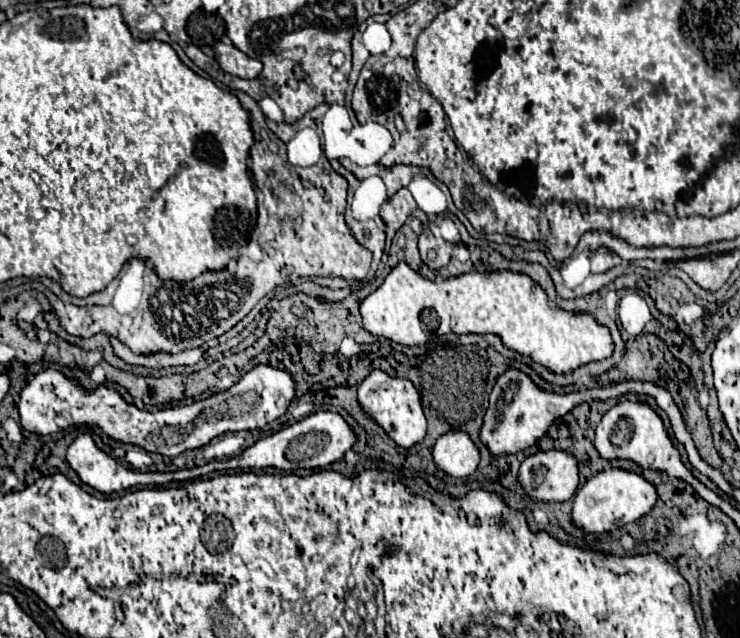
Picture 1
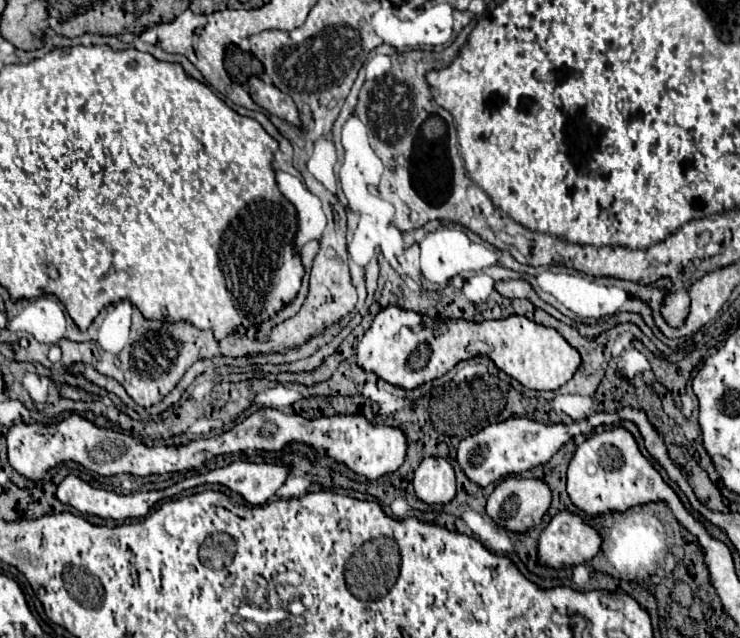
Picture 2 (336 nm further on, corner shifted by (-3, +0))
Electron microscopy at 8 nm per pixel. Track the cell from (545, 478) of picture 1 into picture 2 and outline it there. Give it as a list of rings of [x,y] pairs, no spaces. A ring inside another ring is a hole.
[[[507,477],[501,485],[495,487],[495,491],[487,499],[487,515],[501,527],[513,531],[513,533],[525,533],[531,527],[539,525],[543,515],[547,513],[551,505],[551,489],[543,479],[537,477]]]

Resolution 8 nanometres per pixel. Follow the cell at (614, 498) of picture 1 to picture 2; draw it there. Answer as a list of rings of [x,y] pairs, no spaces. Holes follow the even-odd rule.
[[[561,511],[551,519],[551,523],[545,527],[545,531],[539,537],[539,561],[555,569],[567,565],[579,565],[593,559],[599,553],[601,543],[603,543],[601,533],[593,525],[589,525],[581,515],[571,511]]]

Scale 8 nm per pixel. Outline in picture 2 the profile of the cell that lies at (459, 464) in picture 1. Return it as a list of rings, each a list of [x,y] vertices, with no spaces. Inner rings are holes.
[[[425,457],[415,469],[413,487],[425,503],[449,503],[455,497],[455,471],[443,457]]]

